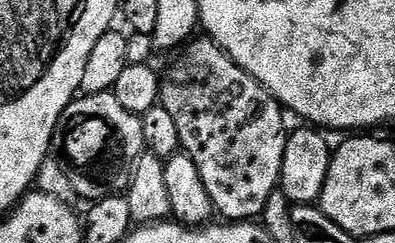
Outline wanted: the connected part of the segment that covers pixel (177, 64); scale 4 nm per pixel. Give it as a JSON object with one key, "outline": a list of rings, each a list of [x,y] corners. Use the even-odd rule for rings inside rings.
{"outline":[[[209,37],[198,38],[191,38],[175,54],[179,55],[171,61],[166,75],[164,71],[161,76],[160,105],[168,109],[174,119],[180,133],[181,150],[196,161],[196,169],[200,169],[200,178],[204,180],[204,189],[208,189],[208,197],[212,197],[215,212],[226,221],[254,221],[261,216],[268,197],[280,187],[287,116],[282,104],[271,97],[256,77],[240,69],[220,44]]]}

